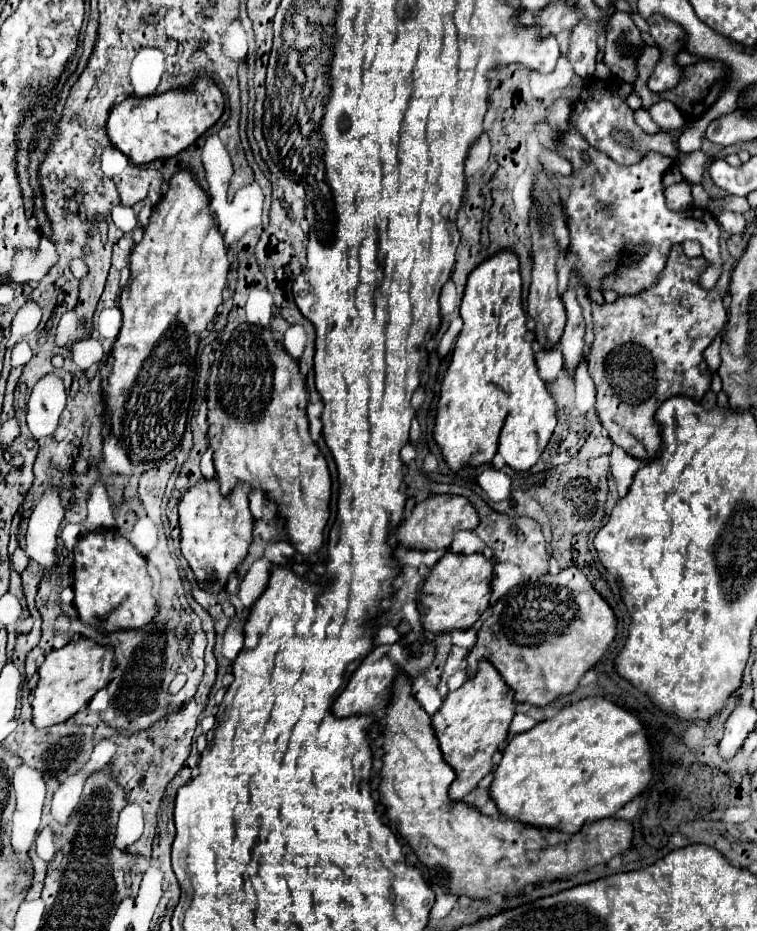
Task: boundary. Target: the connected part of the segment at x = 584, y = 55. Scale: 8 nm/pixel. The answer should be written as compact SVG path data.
M577 24L571 32L569 38L569 52L567 52L567 60L571 62L573 70L577 76L591 78L593 70L595 70L595 56L597 56L597 40L603 34L603 28L607 24L601 26L587 26L587 24Z

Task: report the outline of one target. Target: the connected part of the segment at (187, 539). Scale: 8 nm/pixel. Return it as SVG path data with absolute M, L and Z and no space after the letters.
M201 478L193 488L189 488L179 502L179 524L181 524L181 552L189 562L199 586L209 592L221 592L229 576L237 572L239 564L247 556L253 532L253 516L249 512L249 500L243 492L243 484L231 492L231 496L221 496L217 480Z

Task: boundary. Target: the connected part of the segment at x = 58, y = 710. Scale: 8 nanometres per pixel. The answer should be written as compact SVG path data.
M81 638L77 642L69 642L67 646L53 650L47 654L45 662L39 668L39 682L33 694L33 724L37 728L47 728L59 722L65 722L75 712L79 712L87 702L107 686L107 678L113 670L113 652L111 648L99 646L93 640Z

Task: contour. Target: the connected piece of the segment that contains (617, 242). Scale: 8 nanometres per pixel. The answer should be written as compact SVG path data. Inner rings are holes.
M569 126L569 130L561 134L559 156L565 156L573 166L571 176L557 176L559 184L569 188L569 196L563 202L563 214L569 230L567 252L577 256L575 272L581 276L587 288L597 288L603 292L603 278L617 276L613 290L619 296L633 296L635 292L639 294L659 280L671 246L686 240L701 242L703 258L709 264L699 278L701 288L715 288L723 266L719 254L719 222L711 212L705 210L701 220L693 212L689 216L689 212L673 212L665 206L663 174L673 164L671 156L649 152L639 164L621 166L587 144L575 126ZM583 154L589 156L589 162L583 160ZM645 244L649 248L641 254L641 246Z

